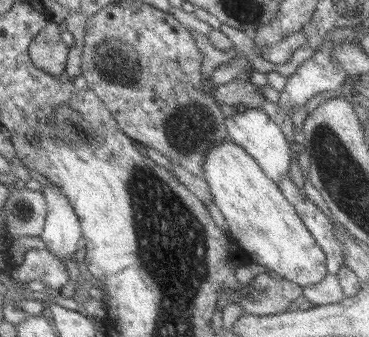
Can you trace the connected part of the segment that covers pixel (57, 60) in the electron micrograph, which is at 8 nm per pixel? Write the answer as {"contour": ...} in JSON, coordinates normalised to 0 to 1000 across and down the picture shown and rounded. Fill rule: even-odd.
{"contour":[[[138,56],[76,134],[76,166],[84,187],[127,223],[168,228],[184,139],[165,122],[154,71]]]}

